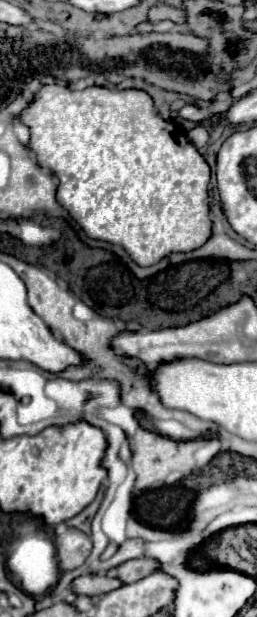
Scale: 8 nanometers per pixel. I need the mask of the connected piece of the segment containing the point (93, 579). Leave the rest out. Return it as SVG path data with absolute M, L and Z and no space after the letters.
M86 574L72 580L74 594L86 594L86 596L100 596L114 588L122 586L114 574L110 576L98 576L98 574Z

